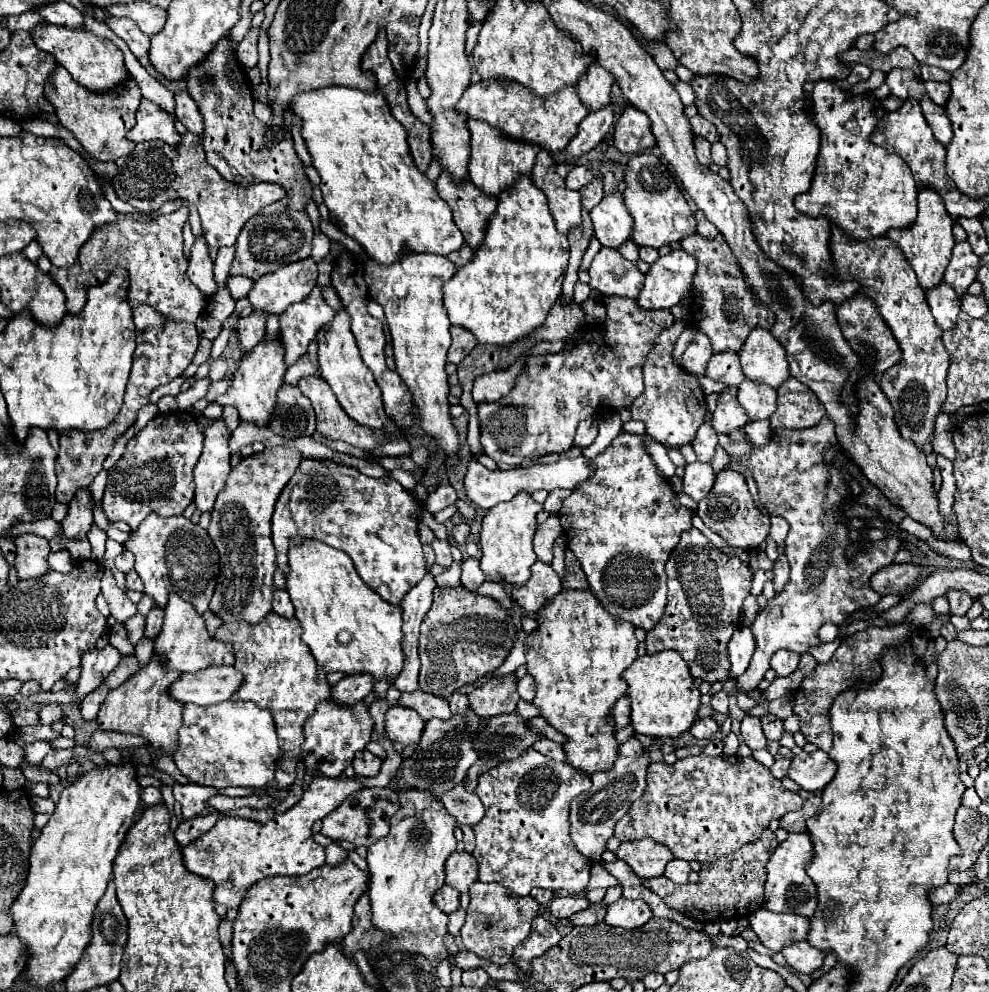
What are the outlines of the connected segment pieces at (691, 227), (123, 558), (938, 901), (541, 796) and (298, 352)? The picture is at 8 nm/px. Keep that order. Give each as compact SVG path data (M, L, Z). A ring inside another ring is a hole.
M648 153L632 155L626 167L626 189L624 201L634 217L634 227L630 239L640 247L660 249L662 245L676 245L680 239L696 233L696 219L678 189L670 169L656 157Z
M122 551L116 559L114 559L116 567L122 571L122 573L130 573L134 569L134 555L130 551Z
M946 883L938 889L930 889L930 893L928 893L928 899L932 905L946 905L956 897L958 897L958 885L950 885L950 883Z
M528 749L522 757L514 761L504 761L494 769L488 769L486 773L482 773L478 777L476 795L484 803L486 813L482 821L472 827L476 833L476 849L472 855L476 857L480 867L478 881L500 883L518 895L528 895L530 889L534 887L582 893L590 879L592 861L582 853L578 853L576 845L572 845L568 813L570 813L570 801L578 797L582 791L588 791L590 785L592 783L586 773L574 769L566 761L558 763L538 753L536 749Z
M316 285L304 301L290 305L280 315L280 333L286 347L288 367L294 365L306 353L306 347L314 341L316 333L326 325L326 311L334 309L326 305L320 287Z

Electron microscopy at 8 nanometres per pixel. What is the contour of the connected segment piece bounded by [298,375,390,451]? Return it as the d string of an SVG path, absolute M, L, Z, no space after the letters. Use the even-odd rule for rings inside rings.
M312 375L312 377L304 377L300 379L300 389L302 393L312 401L316 417L318 417L318 431L332 441L346 441L358 449L370 451L374 449L374 445L378 445L378 441L388 441L390 437L386 437L386 433L374 433L370 429L366 429L364 425L358 425L356 421L350 421L350 417L346 417L346 411L338 405L330 385L326 385L326 381L322 381L322 377Z

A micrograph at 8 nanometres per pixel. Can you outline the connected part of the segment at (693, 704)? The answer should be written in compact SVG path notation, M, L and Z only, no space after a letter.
M660 651L638 657L624 673L628 681L630 725L636 733L650 737L678 737L692 727L700 707L700 691L694 685L686 661L674 651Z

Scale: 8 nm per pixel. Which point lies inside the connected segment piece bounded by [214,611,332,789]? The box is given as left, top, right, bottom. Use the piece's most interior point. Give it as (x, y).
(280, 673)

